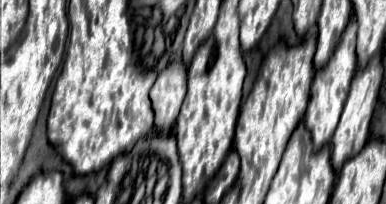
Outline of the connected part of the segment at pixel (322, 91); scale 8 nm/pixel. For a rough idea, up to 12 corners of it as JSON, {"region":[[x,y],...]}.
{"region":[[351,18],[311,84],[305,126],[313,150],[331,142],[357,72]]}

